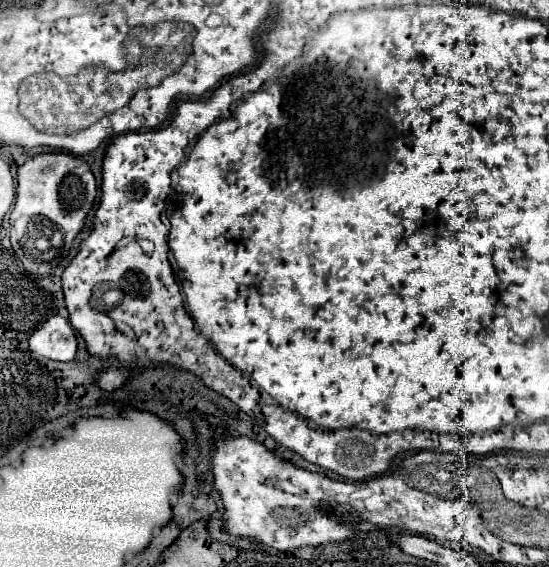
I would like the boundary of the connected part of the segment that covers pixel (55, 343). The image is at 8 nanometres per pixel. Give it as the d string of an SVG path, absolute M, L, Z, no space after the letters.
M53 315L29 337L29 349L53 361L73 361L77 355L77 337L65 317Z

